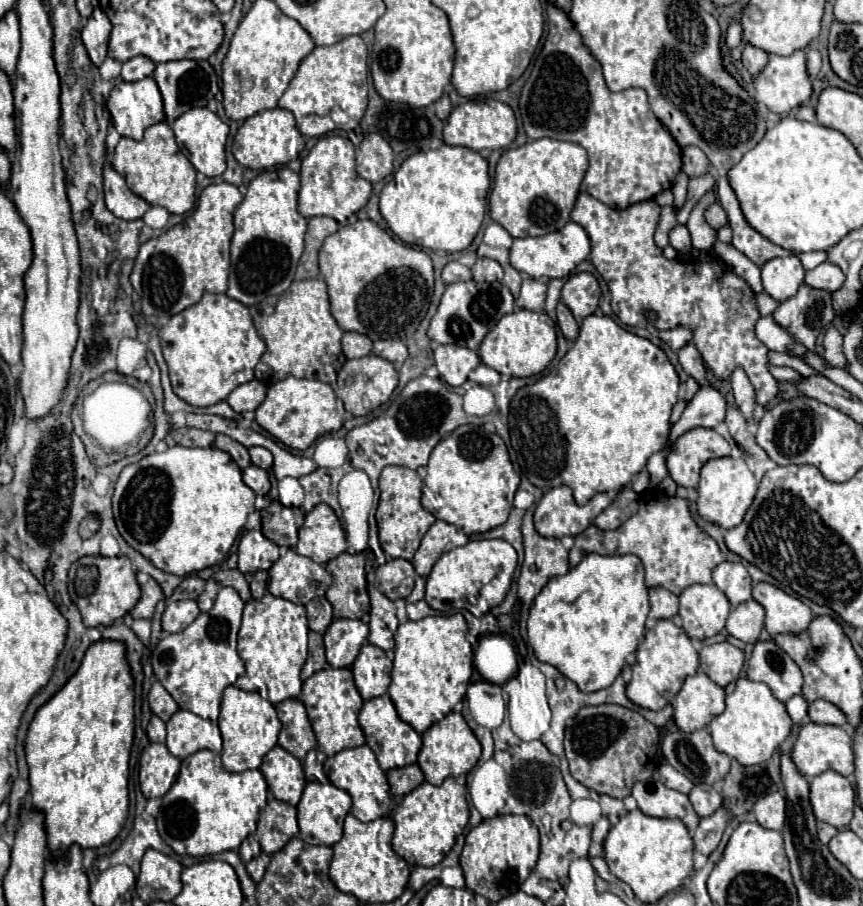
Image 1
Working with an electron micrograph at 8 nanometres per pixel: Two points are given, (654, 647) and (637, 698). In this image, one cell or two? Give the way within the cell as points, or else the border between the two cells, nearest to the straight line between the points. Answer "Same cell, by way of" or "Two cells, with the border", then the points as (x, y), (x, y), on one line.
Same cell, by way of (645, 673)

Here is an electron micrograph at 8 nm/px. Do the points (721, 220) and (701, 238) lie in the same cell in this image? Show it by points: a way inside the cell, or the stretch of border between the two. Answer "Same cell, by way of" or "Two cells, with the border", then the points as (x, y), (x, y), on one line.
Two cells, with the border (717, 201), (708, 206), (708, 209), (705, 211), (706, 222), (717, 231)

